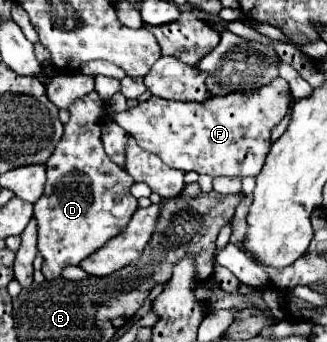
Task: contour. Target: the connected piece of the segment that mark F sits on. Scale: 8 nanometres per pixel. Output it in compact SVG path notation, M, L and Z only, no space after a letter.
M279 77L259 91L211 97L203 103L151 97L133 109L117 113L115 123L121 125L141 149L159 155L159 159L173 169L195 171L209 177L257 177L271 149L271 131L285 117L289 103L289 85Z

